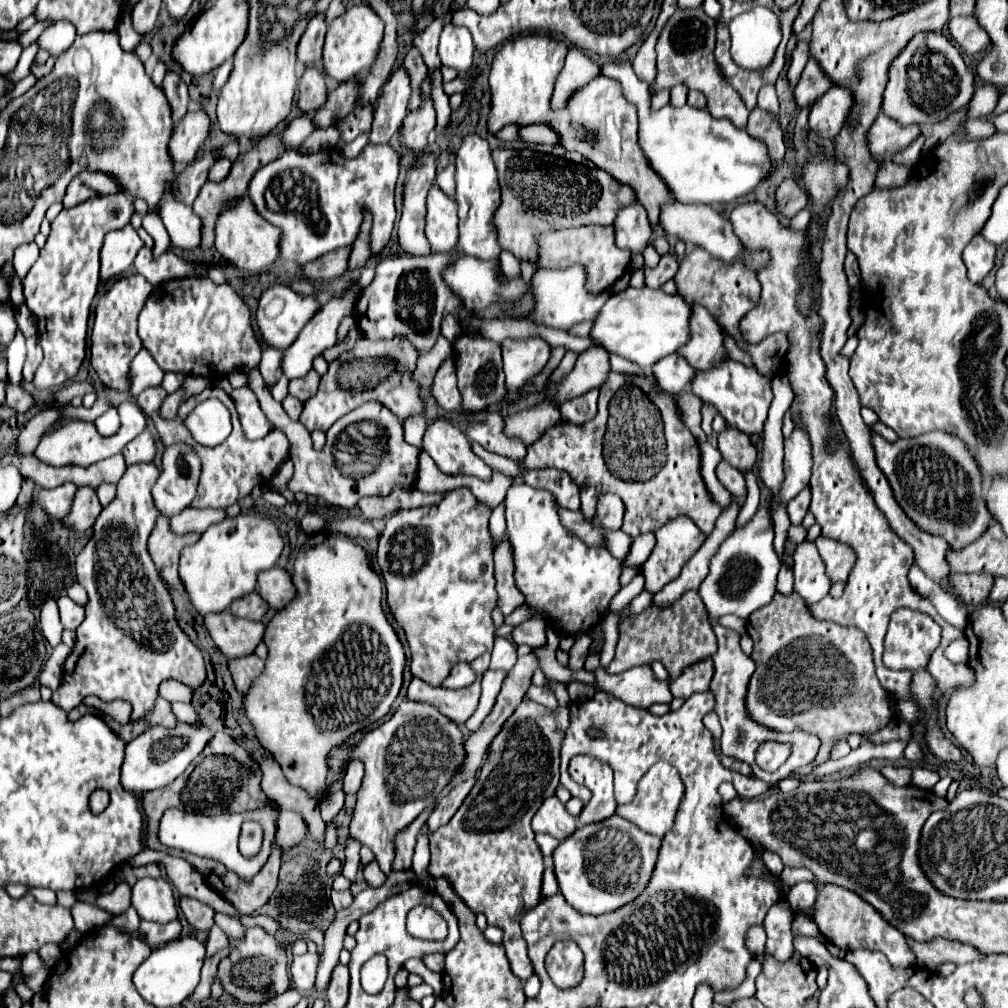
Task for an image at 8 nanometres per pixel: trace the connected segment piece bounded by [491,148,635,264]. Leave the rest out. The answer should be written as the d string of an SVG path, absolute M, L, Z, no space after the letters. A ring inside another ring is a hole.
M493 150L493 162L499 174L501 204L493 216L497 242L517 260L535 264L539 260L537 238L543 232L579 226L609 226L615 220L615 208L631 204L635 194L599 168L585 168L563 158L533 150Z

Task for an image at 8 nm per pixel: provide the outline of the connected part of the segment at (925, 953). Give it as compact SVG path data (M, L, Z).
M907 938L907 946L915 954L917 966L927 972L937 970L937 966L941 966L945 962L953 962L953 964L961 966L967 962L983 960L983 954L975 946L961 944L957 940L933 938L927 942L917 942L913 938Z

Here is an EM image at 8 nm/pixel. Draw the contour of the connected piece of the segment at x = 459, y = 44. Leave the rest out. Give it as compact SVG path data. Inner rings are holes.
M447 24L443 28L439 40L439 56L443 66L455 68L457 72L467 72L473 64L473 52L475 46L467 28L453 24Z

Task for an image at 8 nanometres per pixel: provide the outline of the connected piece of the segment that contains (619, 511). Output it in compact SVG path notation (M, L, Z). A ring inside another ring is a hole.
M603 494L599 498L595 520L599 520L599 524L603 524L605 530L621 530L623 516L625 516L625 504L619 496Z

